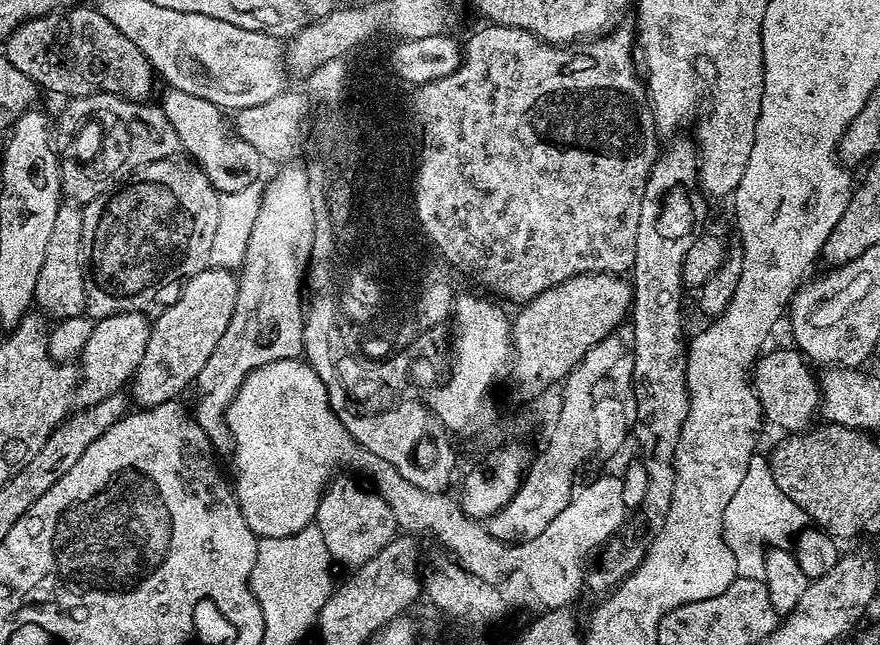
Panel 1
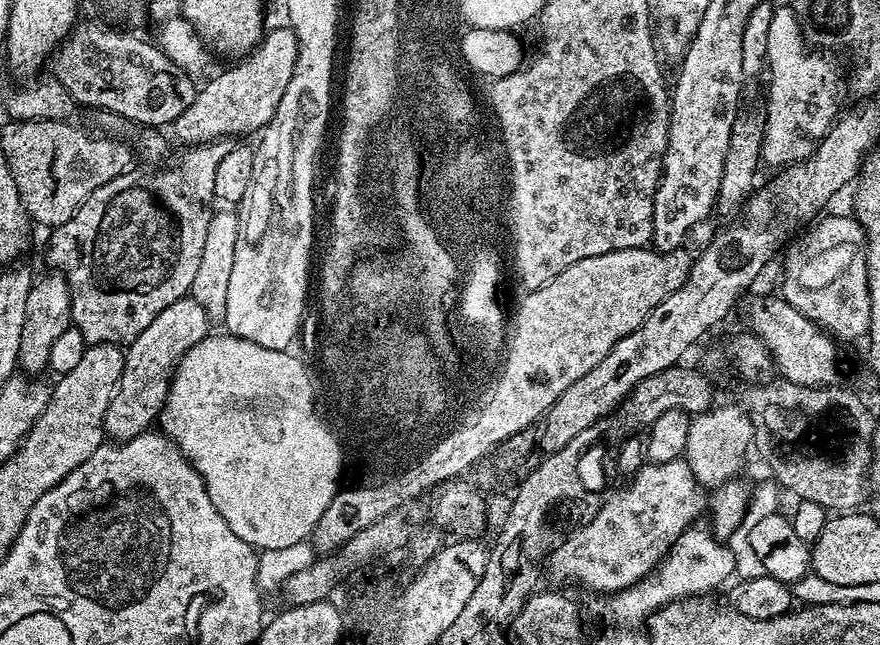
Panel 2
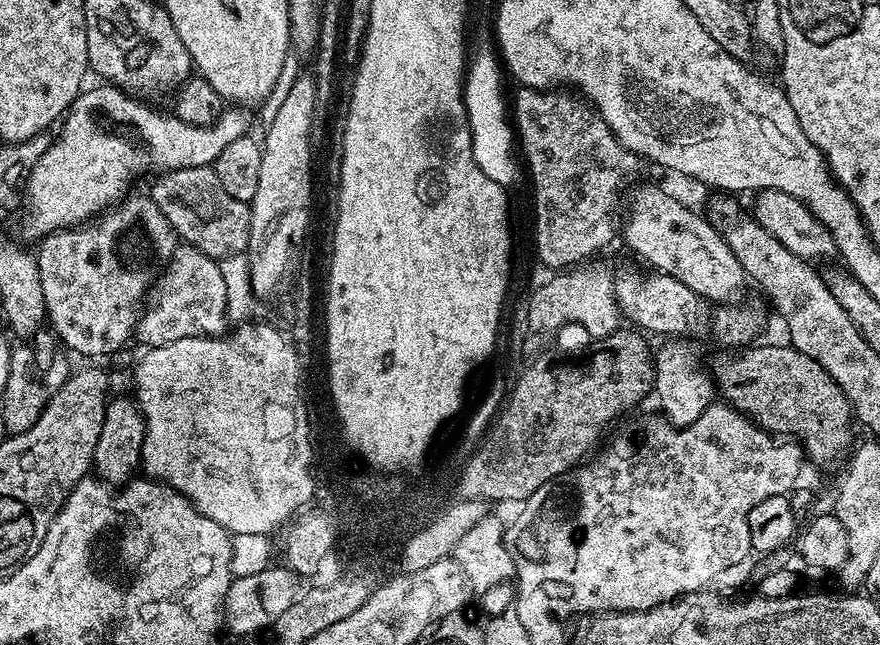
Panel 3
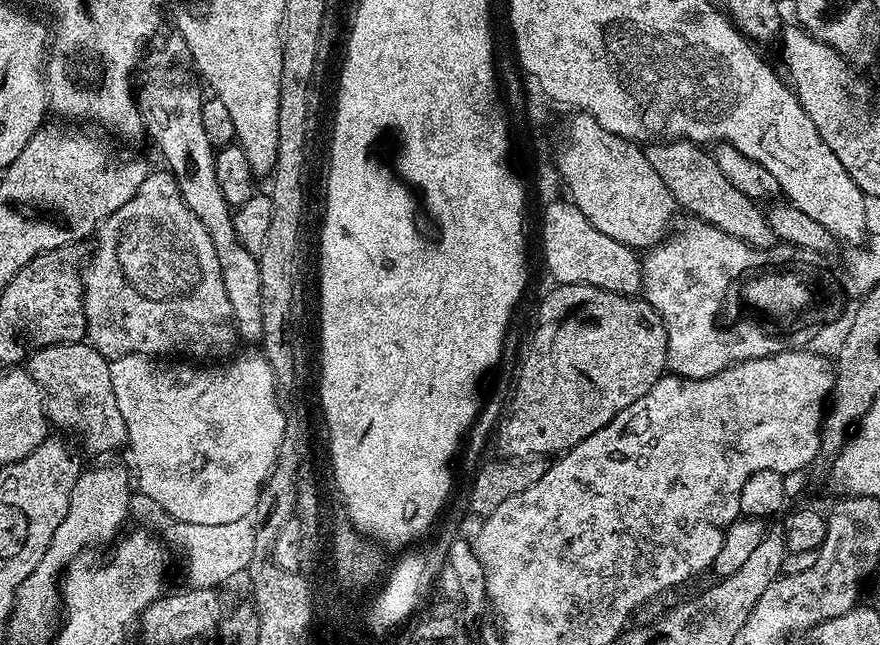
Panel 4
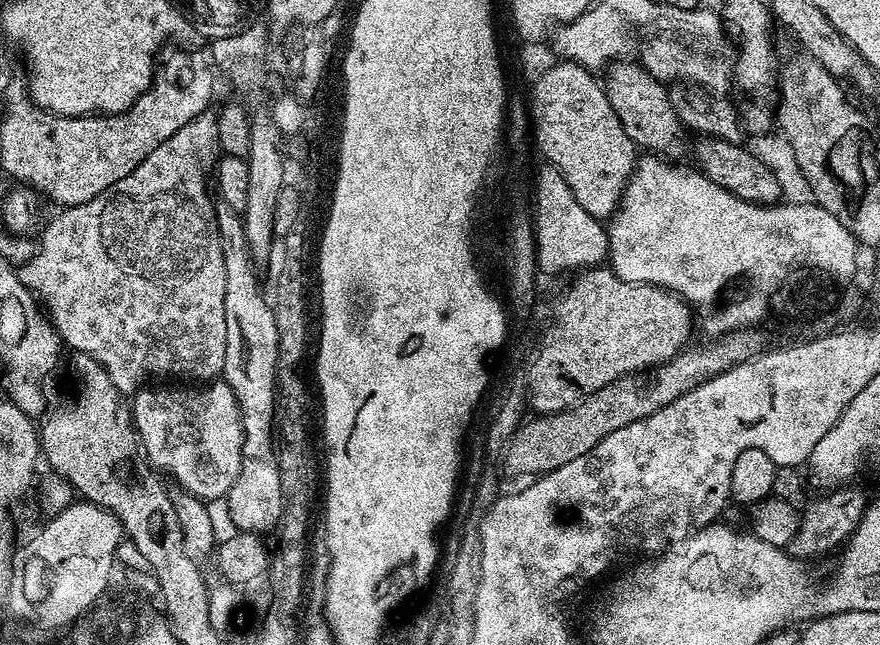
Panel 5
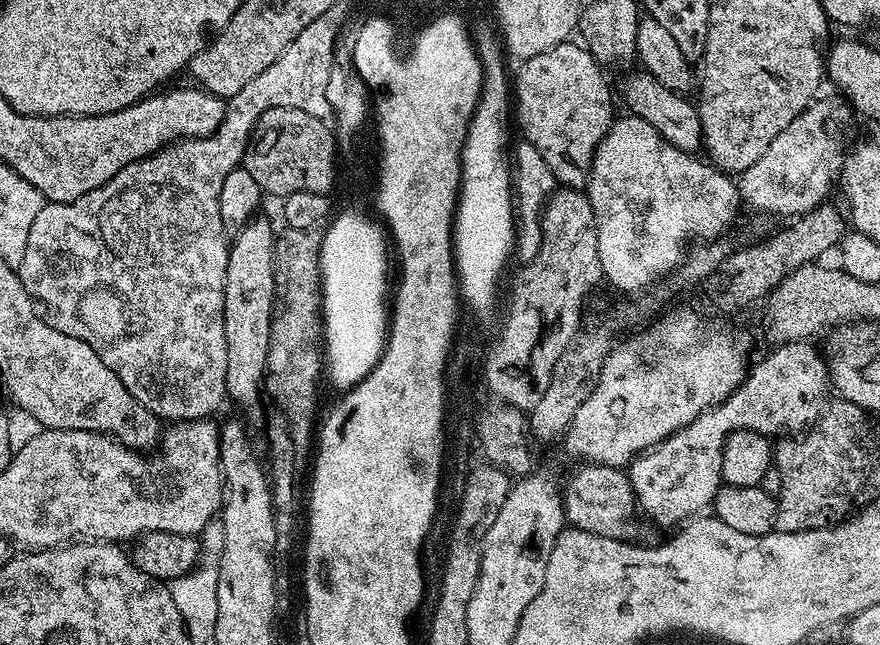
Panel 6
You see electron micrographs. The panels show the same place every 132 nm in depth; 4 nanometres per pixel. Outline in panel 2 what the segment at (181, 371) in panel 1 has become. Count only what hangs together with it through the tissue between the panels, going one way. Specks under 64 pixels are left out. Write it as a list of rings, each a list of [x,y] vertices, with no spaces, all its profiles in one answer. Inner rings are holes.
[[[185,298],[166,306],[138,338],[127,345],[124,352],[124,369],[118,378],[114,398],[106,406],[104,419],[105,433],[113,441],[129,440],[138,434],[149,431],[157,423],[160,411],[164,408],[172,373],[180,359],[202,338],[209,335],[210,321],[206,310],[193,298]]]

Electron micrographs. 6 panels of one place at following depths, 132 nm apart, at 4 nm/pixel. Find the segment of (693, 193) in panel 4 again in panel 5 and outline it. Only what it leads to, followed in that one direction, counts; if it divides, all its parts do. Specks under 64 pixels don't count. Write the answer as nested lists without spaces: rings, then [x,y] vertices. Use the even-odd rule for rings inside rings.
[[[638,62],[613,63],[606,75],[610,106],[614,106],[614,114],[618,114],[622,130],[630,134],[637,149],[647,150],[661,158],[680,158],[684,152],[685,129],[680,117],[676,115],[669,89],[661,81],[655,80]]]

